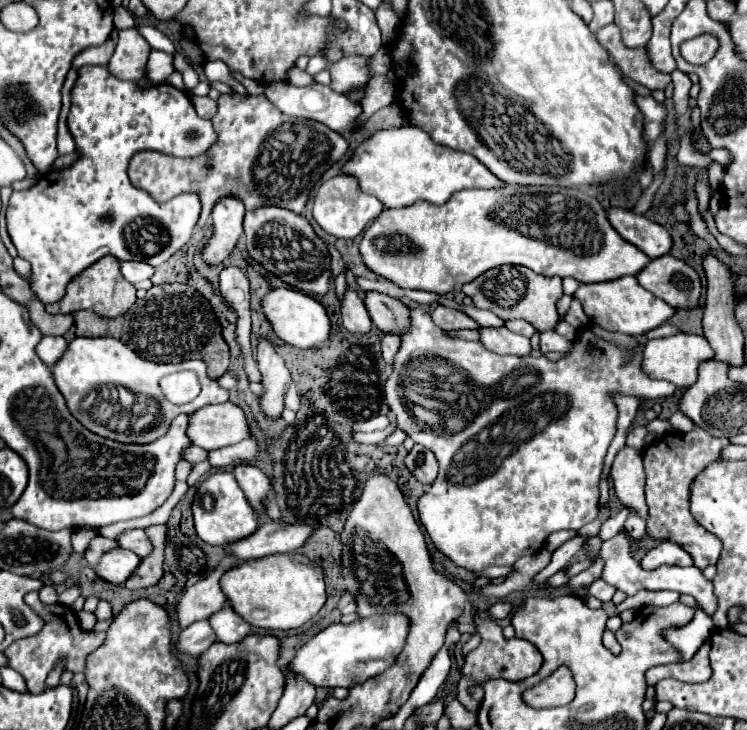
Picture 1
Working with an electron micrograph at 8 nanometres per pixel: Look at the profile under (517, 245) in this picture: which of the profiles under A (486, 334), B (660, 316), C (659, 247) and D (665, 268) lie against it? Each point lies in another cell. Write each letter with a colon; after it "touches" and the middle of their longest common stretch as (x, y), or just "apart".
A: apart
B: touches (609, 280)
C: touches (623, 238)
D: touches (643, 267)

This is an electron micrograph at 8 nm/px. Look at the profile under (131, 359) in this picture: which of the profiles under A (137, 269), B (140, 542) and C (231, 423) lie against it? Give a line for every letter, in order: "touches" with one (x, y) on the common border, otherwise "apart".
A: apart
B: apart
C: touches (206, 405)

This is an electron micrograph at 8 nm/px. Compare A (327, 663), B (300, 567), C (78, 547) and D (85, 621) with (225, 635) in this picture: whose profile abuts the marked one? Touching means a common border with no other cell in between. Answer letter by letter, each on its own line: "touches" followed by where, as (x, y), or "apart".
A: apart
B: touches (238, 615)
C: apart
D: apart

